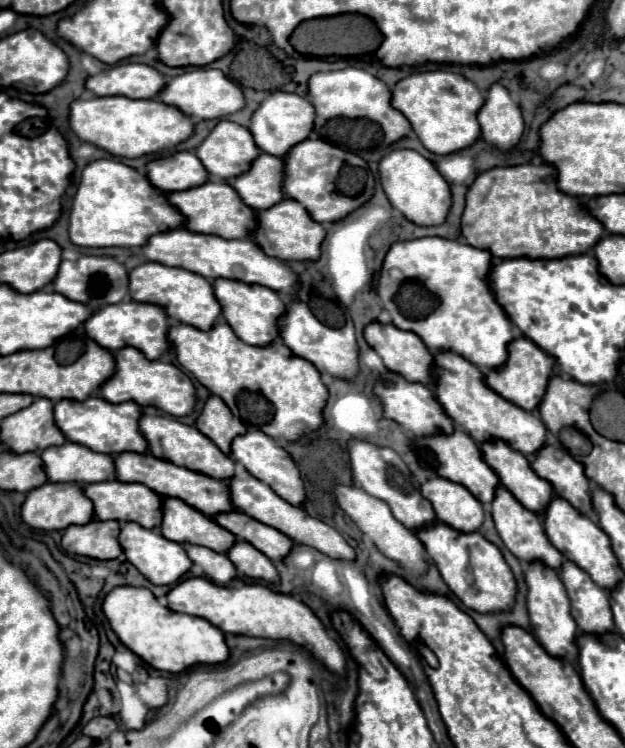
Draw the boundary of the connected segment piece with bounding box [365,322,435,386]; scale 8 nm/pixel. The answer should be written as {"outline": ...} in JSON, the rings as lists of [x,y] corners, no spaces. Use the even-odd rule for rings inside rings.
{"outline":[[[371,322],[365,328],[365,340],[383,358],[383,364],[391,372],[401,374],[409,382],[421,382],[421,384],[427,384],[427,386],[433,384],[433,366],[435,366],[433,354],[427,350],[427,346],[421,342],[421,338],[417,334],[399,330],[393,324],[385,326],[385,324],[379,324],[379,322]]]}

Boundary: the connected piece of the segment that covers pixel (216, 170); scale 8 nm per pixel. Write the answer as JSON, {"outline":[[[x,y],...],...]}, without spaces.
{"outline":[[[221,120],[197,148],[207,172],[221,180],[235,180],[245,174],[259,152],[257,144],[253,144],[253,134],[229,120]]]}

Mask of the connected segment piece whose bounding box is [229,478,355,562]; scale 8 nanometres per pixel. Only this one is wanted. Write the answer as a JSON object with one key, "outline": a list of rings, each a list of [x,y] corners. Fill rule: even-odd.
{"outline":[[[231,478],[229,480],[229,488],[231,488],[231,500],[233,500],[235,508],[245,512],[247,516],[251,516],[251,518],[255,518],[255,520],[259,520],[259,522],[263,522],[267,526],[277,528],[279,532],[289,536],[293,542],[311,546],[311,548],[327,554],[329,558],[349,560],[349,562],[355,560],[355,550],[345,542],[345,538],[335,528],[331,528],[329,524],[325,524],[325,522],[321,522],[317,518],[311,518],[303,508],[291,506],[287,500],[277,496],[269,486],[261,484],[257,478],[249,478],[249,480]]]}

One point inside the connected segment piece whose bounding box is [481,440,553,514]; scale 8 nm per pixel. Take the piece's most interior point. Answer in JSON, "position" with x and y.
{"position":[514,471]}

